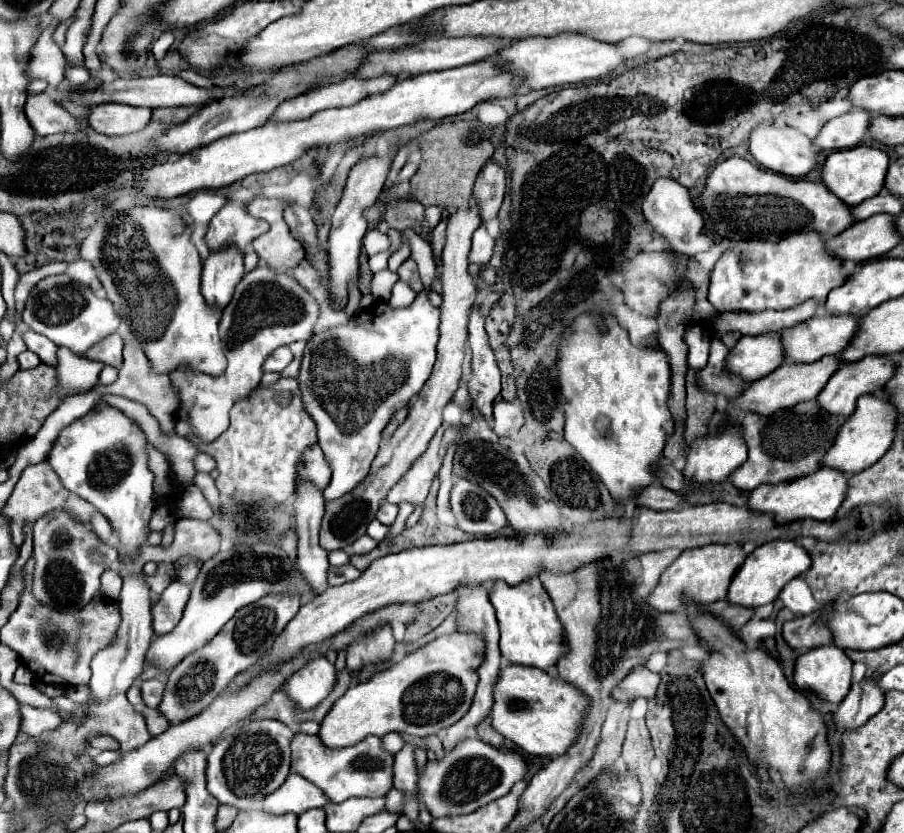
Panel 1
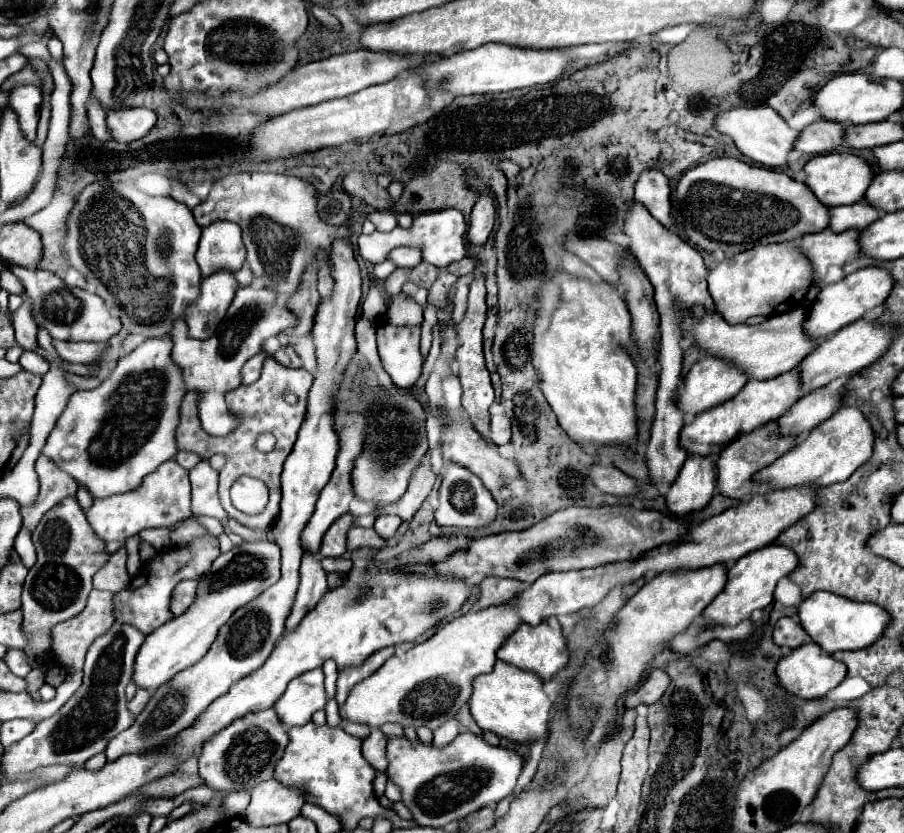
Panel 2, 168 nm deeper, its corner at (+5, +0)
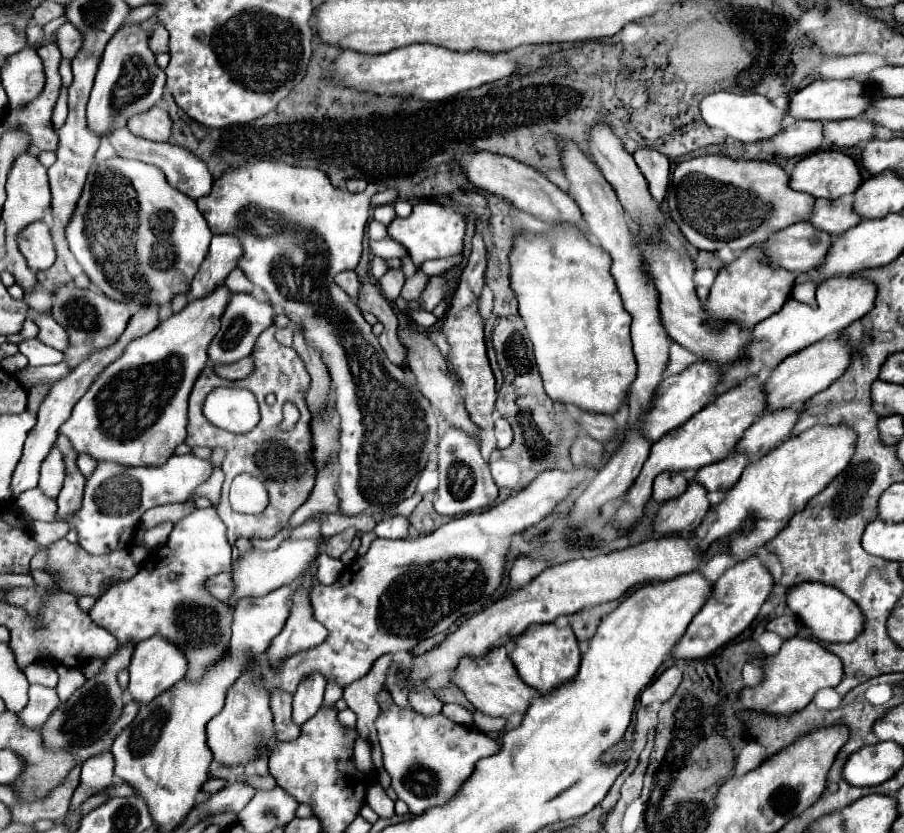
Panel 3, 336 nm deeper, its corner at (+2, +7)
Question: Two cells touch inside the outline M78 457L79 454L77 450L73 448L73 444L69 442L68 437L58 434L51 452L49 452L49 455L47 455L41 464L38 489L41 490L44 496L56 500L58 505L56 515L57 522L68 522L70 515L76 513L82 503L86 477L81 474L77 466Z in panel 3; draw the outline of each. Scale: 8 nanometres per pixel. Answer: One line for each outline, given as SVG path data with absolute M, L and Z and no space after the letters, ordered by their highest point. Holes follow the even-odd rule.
M58 434L54 446L64 455L66 471L64 485L56 500L58 505L56 521L68 522L70 515L80 509L86 477L81 474L77 466L79 454L73 448L73 444L69 442L68 437Z
M53 446L41 464L38 489L44 496L57 500L64 485L65 474L64 455Z

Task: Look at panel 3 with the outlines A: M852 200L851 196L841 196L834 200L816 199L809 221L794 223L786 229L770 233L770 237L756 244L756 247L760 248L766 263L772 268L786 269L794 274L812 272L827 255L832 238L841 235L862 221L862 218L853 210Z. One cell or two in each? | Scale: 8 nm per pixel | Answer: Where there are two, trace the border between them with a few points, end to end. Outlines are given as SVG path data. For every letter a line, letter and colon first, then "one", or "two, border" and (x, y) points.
A: two, border (807, 222), (814, 228), (829, 233), (832, 237)

